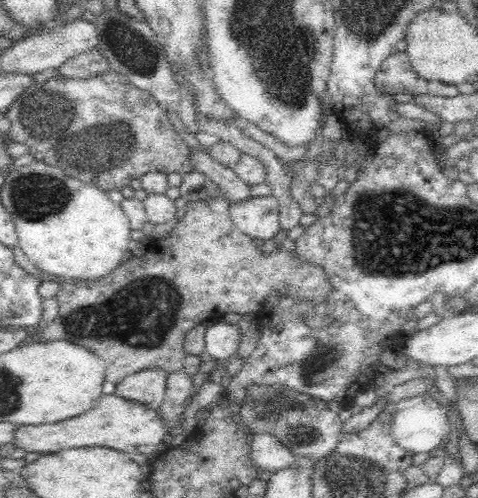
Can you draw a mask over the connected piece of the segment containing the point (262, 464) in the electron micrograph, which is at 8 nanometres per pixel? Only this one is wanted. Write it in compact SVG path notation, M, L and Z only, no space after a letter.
M270 433L253 434L252 437L249 456L252 465L260 470L270 473L284 470L290 468L298 459L286 445Z

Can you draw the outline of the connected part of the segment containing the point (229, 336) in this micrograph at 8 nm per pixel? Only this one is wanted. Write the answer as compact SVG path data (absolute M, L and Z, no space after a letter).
M215 321L213 326L206 328L205 351L215 360L227 360L232 354L236 354L242 335L234 325Z

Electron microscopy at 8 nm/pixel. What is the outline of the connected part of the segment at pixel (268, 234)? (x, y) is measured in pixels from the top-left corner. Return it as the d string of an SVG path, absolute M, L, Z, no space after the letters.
M273 195L231 203L229 215L241 234L260 243L274 239L281 231L279 203Z

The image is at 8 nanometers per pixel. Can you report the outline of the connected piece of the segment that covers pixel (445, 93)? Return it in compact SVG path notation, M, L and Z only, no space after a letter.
M404 51L394 52L384 59L376 73L375 85L384 95L400 93L452 98L460 94L454 85L420 78Z

